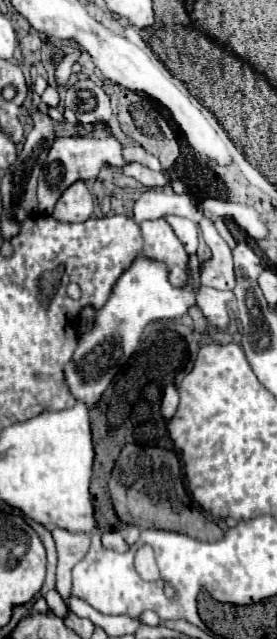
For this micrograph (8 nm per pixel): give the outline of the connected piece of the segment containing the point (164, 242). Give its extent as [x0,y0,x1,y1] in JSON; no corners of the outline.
[141,219,187,287]

